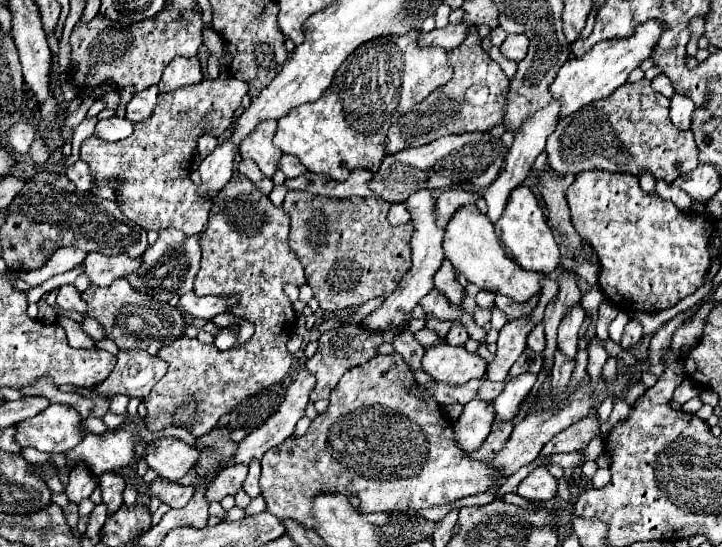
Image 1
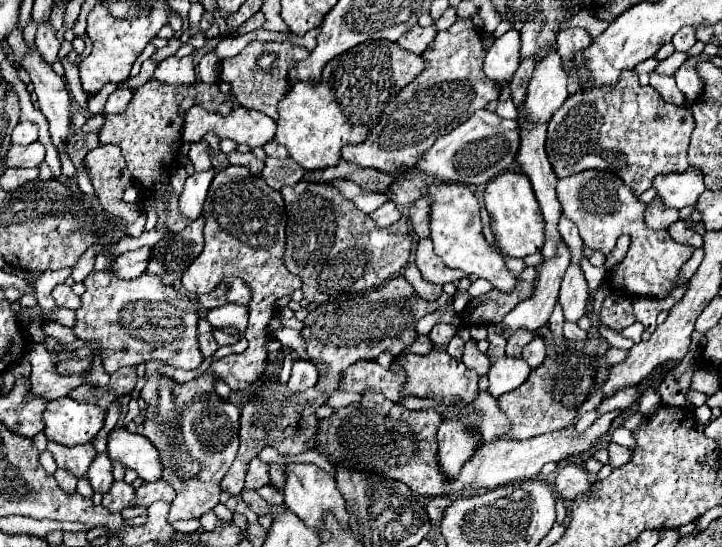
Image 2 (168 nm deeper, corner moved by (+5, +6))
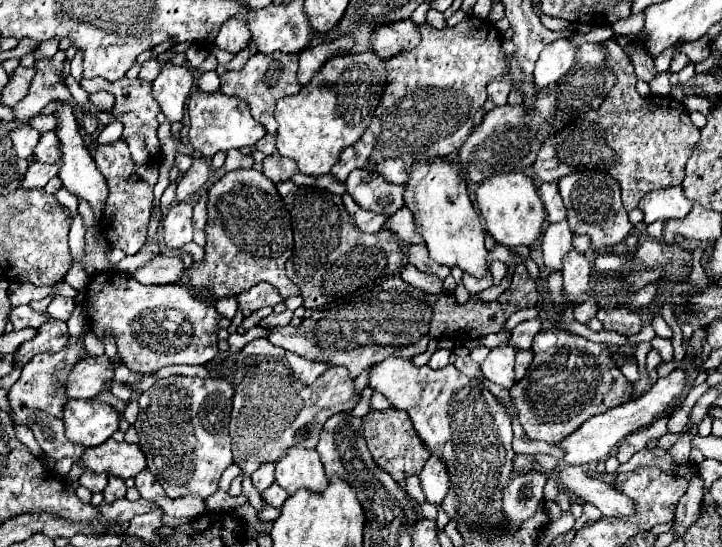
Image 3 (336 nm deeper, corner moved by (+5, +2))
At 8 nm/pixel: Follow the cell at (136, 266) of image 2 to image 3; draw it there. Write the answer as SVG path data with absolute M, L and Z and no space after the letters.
M156 254L148 264L140 266L134 272L134 278L140 284L174 284L180 282L182 272L184 272L184 264L180 258Z

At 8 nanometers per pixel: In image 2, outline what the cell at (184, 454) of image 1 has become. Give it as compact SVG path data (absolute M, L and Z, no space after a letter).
M114 428L108 434L108 458L112 462L120 462L128 470L136 470L144 482L162 478L158 450L148 438L142 434L132 434L126 428Z

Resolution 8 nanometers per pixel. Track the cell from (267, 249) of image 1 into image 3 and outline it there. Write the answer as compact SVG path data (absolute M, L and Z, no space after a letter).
M232 170L224 174L216 184L208 188L208 224L206 224L206 254L200 264L192 264L188 270L188 284L194 288L196 296L206 300L220 300L228 296L236 296L244 288L250 288L258 282L270 282L282 298L298 296L298 286L288 280L284 262L290 258L292 252L292 224L290 214L284 208L276 186L258 170Z

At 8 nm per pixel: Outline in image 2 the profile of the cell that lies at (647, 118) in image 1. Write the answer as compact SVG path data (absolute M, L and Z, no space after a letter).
M634 72L622 76L614 88L588 88L586 92L578 92L568 96L566 102L554 112L548 124L548 140L546 140L546 154L550 158L552 170L558 178L566 178L570 174L596 168L614 172L624 184L640 196L652 186L652 180L658 174L670 172L686 172L688 164L688 144L690 134L694 130L694 118L690 108L678 108L674 104L666 104L658 92L650 86L640 86L638 76Z

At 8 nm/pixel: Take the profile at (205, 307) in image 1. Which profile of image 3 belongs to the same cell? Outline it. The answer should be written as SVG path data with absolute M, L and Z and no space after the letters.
M260 282L244 292L240 292L236 296L238 300L238 310L244 314L244 316L250 316L252 312L264 308L264 306L276 306L278 302L282 302L282 296L278 294L276 288L272 288L270 284L266 282Z

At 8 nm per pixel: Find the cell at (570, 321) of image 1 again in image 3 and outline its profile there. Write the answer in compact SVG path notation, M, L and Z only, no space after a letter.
M572 250L570 256L566 256L564 260L562 274L564 274L564 294L572 304L576 304L578 298L590 290L590 264L582 254Z

